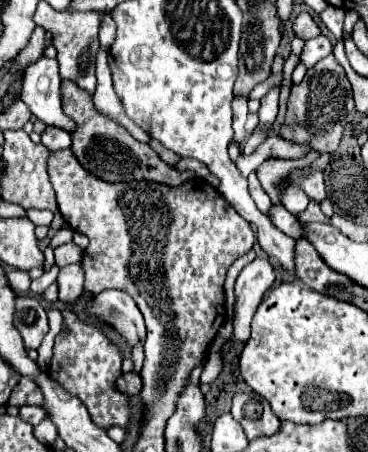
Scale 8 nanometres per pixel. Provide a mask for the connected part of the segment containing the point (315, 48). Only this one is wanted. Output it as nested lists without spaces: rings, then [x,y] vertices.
[[[320,34],[320,36],[316,36],[304,44],[300,60],[306,68],[312,68],[316,62],[320,62],[324,56],[328,56],[332,52],[332,48],[334,48],[332,42]]]

